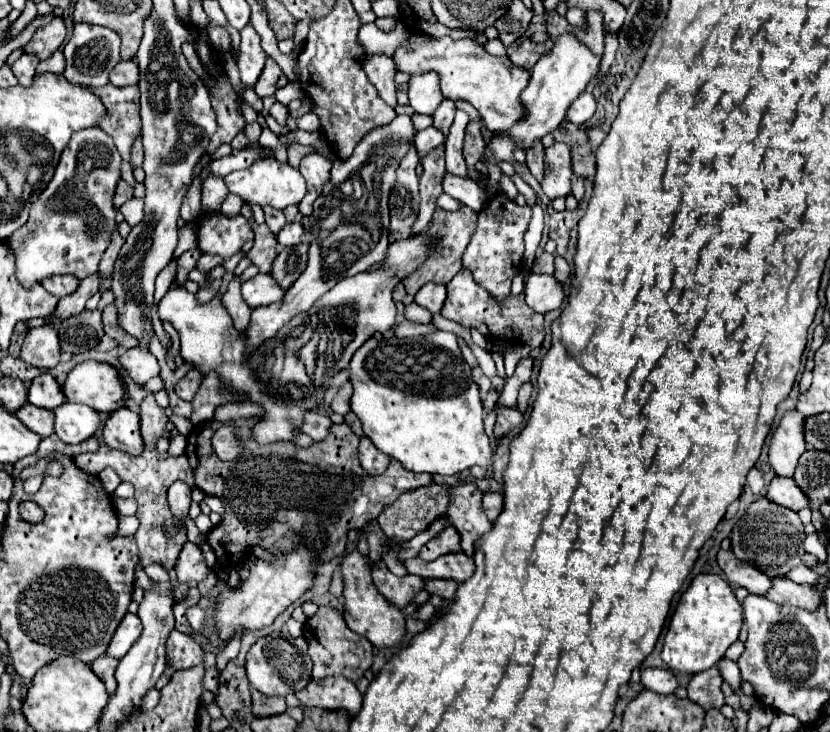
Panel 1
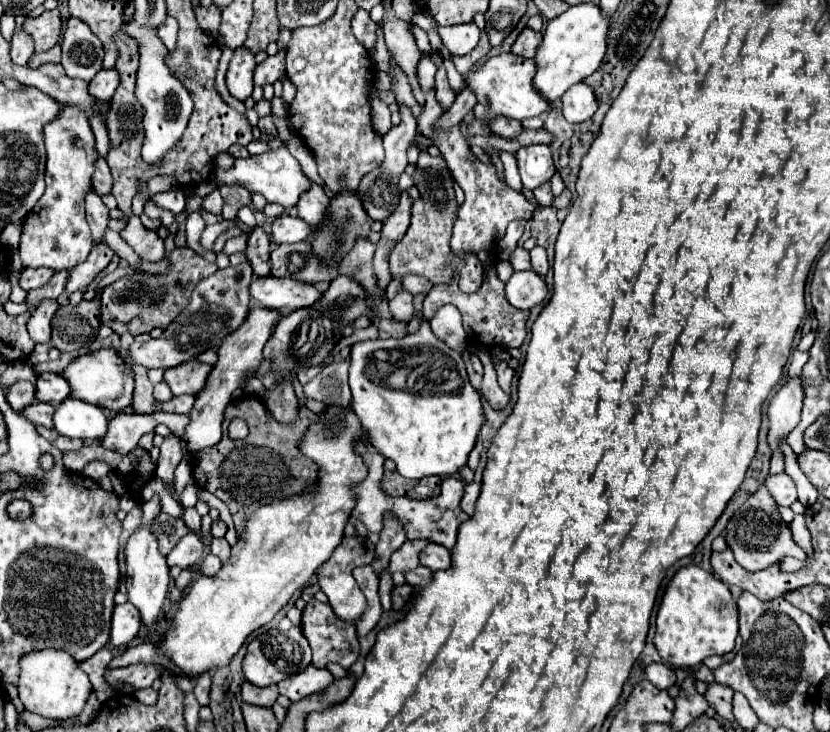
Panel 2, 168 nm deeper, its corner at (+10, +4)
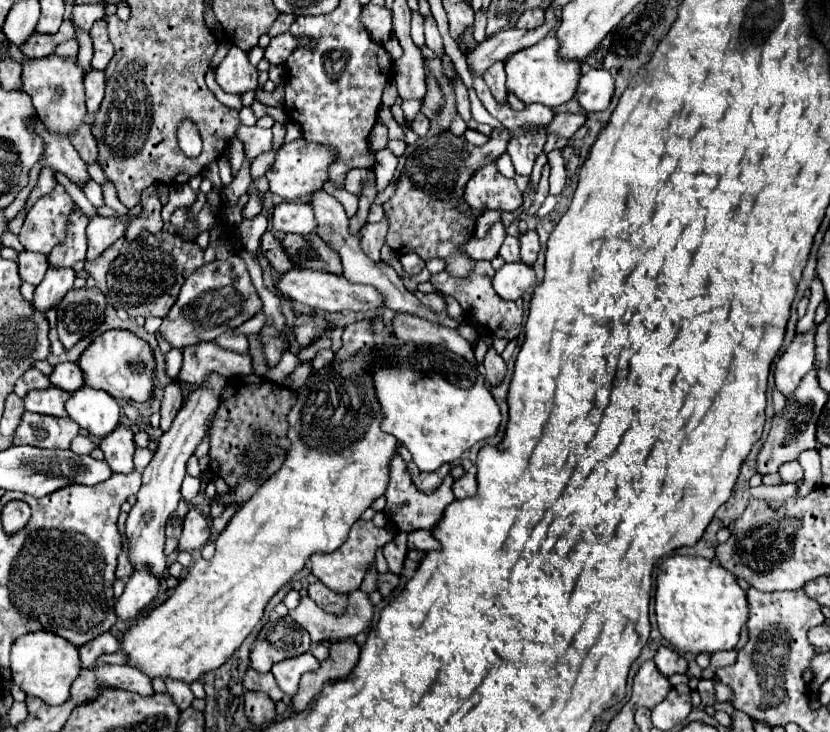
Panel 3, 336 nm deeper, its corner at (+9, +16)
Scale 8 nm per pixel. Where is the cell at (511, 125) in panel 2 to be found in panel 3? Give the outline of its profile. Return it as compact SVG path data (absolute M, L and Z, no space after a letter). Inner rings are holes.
M497 62L497 64L491 64L491 68L487 68L487 72L483 74L483 80L485 84L491 88L493 96L497 100L503 100L507 98L507 88L505 88L505 68L503 68L503 62Z

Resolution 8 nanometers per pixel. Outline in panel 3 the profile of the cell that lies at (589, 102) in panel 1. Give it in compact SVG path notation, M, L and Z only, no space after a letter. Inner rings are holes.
M587 70L577 88L577 100L585 112L601 112L609 108L615 92L615 78L607 70Z

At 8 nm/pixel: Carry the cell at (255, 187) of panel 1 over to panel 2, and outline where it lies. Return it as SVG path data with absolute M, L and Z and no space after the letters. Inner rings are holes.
M282 146L280 150L276 152L266 152L266 154L260 154L260 156L250 156L250 158L238 158L234 162L232 168L228 170L222 170L222 168L216 168L212 172L212 178L210 182L214 182L216 186L220 184L236 184L236 186L242 186L246 188L248 192L252 194L262 194L268 202L274 202L274 204L280 204L284 208L290 208L290 206L296 206L300 194L304 190L308 190L310 182L306 180L306 176L302 174L300 170L300 162L288 152L286 146Z

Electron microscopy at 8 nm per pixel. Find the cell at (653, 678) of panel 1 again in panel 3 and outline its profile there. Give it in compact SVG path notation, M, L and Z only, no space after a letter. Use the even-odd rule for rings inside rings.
M661 646L661 648L657 650L657 654L655 654L653 660L655 660L657 668L661 670L661 674L665 674L665 676L671 676L671 674L685 674L687 668L689 668L687 660L685 660L677 650L665 648L665 646Z

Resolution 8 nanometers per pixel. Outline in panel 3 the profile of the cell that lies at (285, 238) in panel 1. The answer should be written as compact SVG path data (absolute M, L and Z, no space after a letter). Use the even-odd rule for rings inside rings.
M281 202L275 212L273 212L273 226L279 232L293 232L293 234L301 234L307 236L311 232L315 232L317 224L315 224L315 216L313 216L313 208L309 204L301 204L301 202Z

